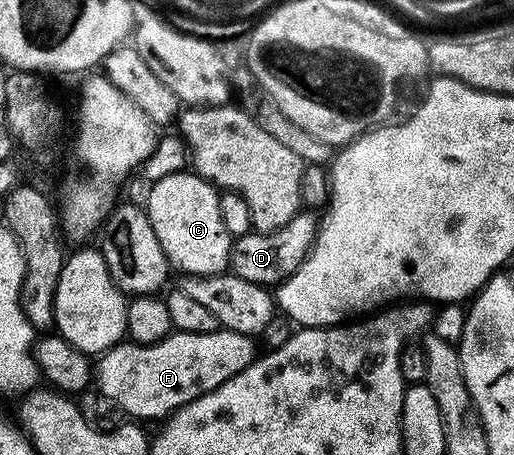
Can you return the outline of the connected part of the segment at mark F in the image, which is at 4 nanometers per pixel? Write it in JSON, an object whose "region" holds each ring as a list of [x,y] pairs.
{"region":[[[221,326],[217,327],[214,332],[182,332],[179,330],[173,330],[168,333],[166,338],[162,338],[153,344],[133,344],[131,342],[121,342],[119,344],[115,344],[109,352],[103,353],[103,355],[95,361],[94,384],[97,384],[97,386],[100,387],[100,392],[106,399],[113,400],[113,402],[116,403],[126,415],[128,415],[125,417],[135,418],[140,422],[145,422],[144,420],[156,420],[155,422],[160,422],[171,416],[177,408],[181,408],[190,402],[194,402],[202,394],[206,394],[218,386],[222,386],[222,382],[226,382],[230,378],[234,378],[234,374],[238,374],[242,370],[246,370],[246,366],[250,366],[252,361],[257,359],[258,351],[256,352],[256,342],[257,341],[253,339],[253,337],[248,336],[245,333],[236,333],[232,329],[226,329]]]}

